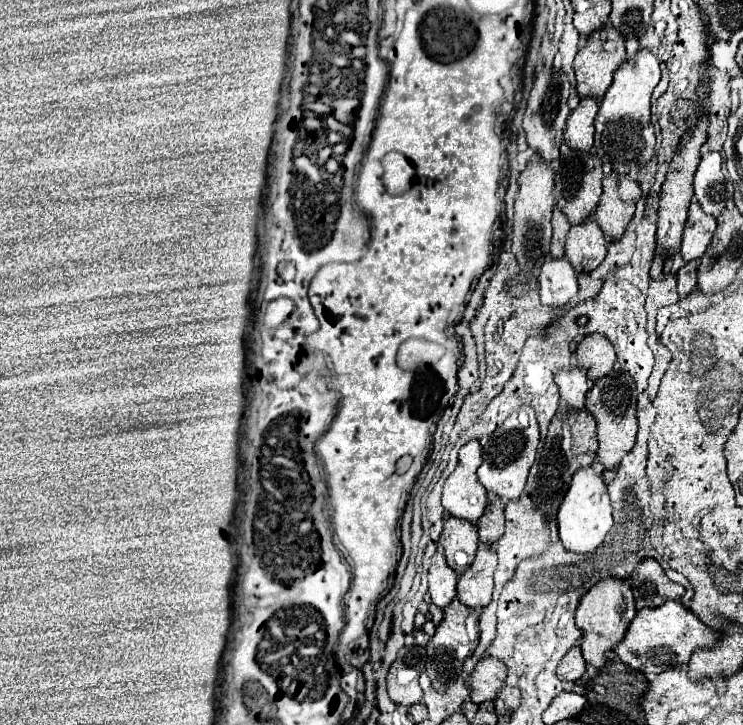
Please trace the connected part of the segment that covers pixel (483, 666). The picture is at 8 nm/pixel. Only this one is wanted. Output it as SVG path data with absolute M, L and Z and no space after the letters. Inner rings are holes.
M498 658L480 660L472 678L470 678L470 686L472 686L470 700L476 704L482 704L486 700L494 700L496 694L504 686L506 674L508 674L508 668Z

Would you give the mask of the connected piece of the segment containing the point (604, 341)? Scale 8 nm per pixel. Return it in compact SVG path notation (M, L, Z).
M600 334L586 336L576 348L576 358L578 358L578 366L586 370L590 380L598 380L604 374L608 374L616 362L612 344L608 342L608 338Z

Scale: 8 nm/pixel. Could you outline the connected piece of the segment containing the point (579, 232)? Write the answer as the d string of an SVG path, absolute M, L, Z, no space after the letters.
M588 218L584 226L572 226L566 240L566 256L578 274L588 274L600 266L606 256L606 238L596 224L596 218Z

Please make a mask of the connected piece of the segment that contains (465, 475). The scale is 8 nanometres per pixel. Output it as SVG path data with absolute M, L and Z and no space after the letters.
M476 440L468 442L458 452L458 466L448 476L442 488L444 510L460 520L478 522L486 508L486 488L478 482L476 470L482 462L480 444Z

